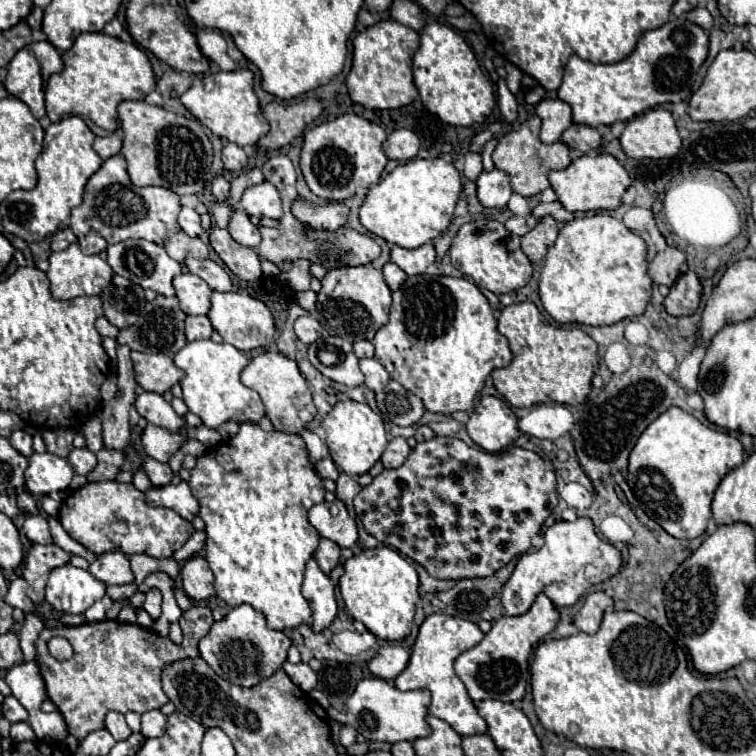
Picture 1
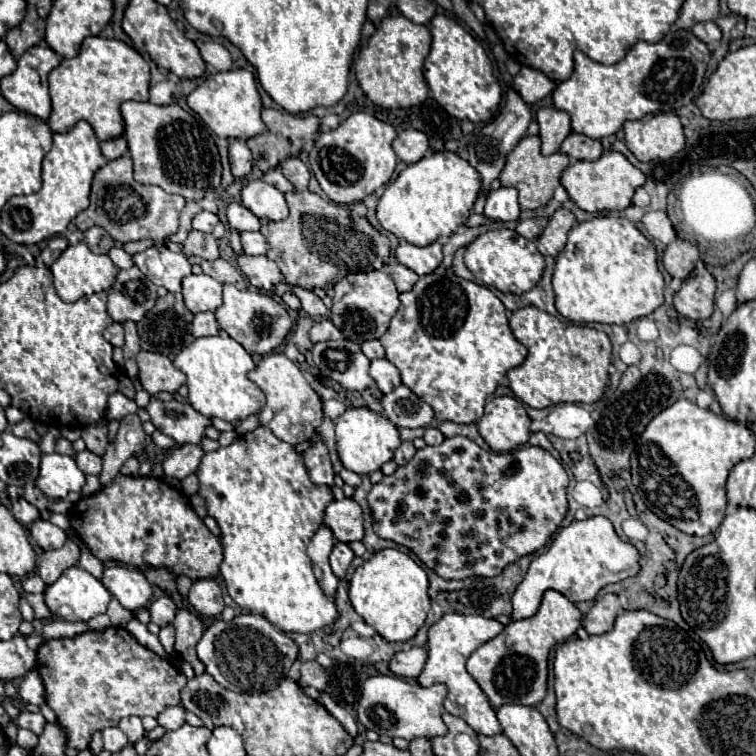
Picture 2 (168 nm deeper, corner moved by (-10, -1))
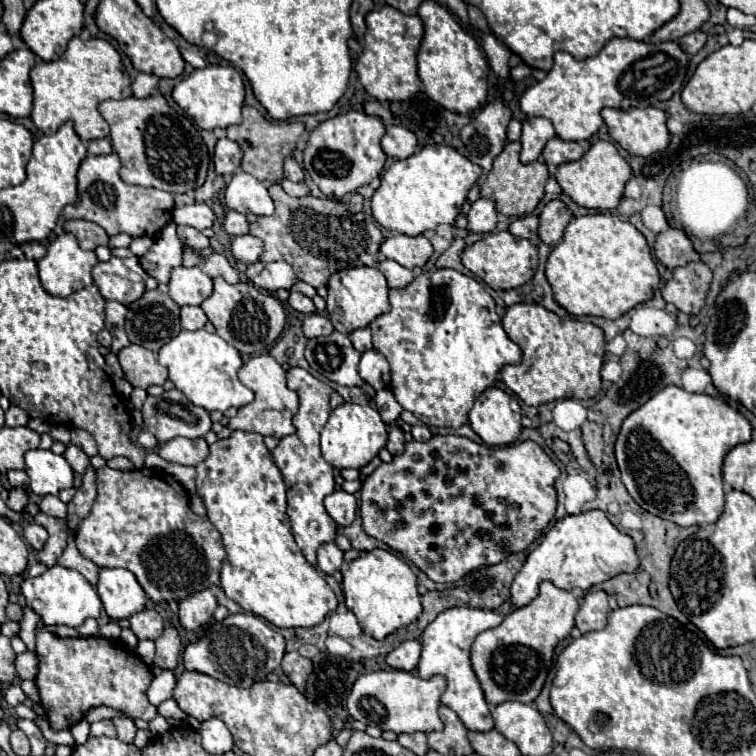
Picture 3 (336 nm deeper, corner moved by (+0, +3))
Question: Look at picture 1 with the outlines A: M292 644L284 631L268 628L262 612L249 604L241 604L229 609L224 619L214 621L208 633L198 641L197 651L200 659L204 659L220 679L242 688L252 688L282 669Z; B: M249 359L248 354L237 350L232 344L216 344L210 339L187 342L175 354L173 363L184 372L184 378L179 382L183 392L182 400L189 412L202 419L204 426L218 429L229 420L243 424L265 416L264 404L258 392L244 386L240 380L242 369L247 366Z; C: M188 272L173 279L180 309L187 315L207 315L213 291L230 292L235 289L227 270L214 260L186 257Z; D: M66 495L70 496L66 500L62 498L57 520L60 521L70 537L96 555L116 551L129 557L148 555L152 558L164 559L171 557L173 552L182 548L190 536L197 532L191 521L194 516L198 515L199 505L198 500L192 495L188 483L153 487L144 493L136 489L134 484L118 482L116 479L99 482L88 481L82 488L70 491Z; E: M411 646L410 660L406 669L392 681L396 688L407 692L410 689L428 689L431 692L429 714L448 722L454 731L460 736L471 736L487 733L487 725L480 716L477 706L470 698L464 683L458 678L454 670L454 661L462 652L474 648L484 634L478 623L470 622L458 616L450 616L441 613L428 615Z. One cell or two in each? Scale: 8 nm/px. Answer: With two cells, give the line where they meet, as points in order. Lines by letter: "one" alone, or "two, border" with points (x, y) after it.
A: one
B: one
C: two, border (188, 271), (198, 275), (213, 290)
D: two, border (145, 493), (145, 499), (152, 505), (169, 507), (190, 521)
E: one

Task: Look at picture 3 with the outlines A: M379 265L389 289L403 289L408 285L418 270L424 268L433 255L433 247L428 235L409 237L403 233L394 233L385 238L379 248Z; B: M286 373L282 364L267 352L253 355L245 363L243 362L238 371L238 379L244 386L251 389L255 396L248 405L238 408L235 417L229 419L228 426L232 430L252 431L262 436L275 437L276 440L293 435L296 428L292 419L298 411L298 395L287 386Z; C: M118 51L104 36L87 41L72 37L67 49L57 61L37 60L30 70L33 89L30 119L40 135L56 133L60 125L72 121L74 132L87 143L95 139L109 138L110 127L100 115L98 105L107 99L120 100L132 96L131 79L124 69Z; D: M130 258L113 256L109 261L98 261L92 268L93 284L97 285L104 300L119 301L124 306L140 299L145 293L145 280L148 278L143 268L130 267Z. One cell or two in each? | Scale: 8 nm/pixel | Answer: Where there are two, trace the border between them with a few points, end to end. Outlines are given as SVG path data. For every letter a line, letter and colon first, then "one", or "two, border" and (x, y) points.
A: two, border (380, 257), (392, 258), (415, 271)
B: one
C: one
D: one

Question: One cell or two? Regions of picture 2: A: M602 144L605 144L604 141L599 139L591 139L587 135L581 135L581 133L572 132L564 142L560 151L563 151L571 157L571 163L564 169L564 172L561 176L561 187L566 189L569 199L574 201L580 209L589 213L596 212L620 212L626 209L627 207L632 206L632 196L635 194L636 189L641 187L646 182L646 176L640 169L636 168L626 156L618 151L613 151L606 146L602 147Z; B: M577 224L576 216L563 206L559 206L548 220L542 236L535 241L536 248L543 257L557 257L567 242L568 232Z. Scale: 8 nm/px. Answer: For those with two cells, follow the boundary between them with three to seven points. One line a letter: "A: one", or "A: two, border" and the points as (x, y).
A: two, border (607, 148), (594, 160), (572, 159)
B: one

